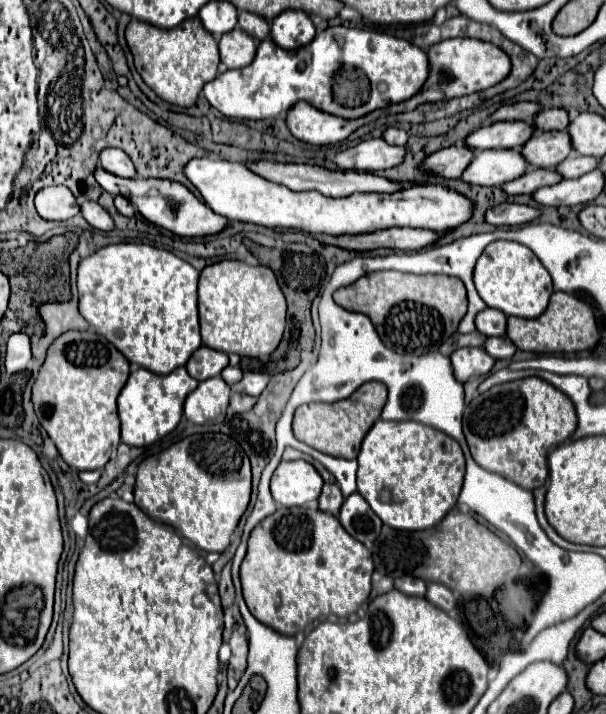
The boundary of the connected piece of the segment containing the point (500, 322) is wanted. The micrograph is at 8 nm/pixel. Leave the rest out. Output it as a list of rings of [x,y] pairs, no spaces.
[[[486,308],[476,316],[476,328],[484,336],[504,336],[506,334],[506,314],[494,308]]]

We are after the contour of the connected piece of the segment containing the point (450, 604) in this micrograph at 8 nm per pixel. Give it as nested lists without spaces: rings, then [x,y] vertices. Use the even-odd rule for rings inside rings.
[[[436,582],[428,584],[426,598],[428,598],[434,606],[442,608],[444,612],[450,612],[450,610],[456,608],[456,598],[454,598],[452,590],[448,590],[444,584],[436,584]]]

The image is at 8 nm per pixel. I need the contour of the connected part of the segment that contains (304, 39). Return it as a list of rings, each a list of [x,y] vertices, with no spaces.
[[[286,10],[270,26],[272,40],[284,50],[296,50],[312,42],[316,30],[310,16],[302,10]]]

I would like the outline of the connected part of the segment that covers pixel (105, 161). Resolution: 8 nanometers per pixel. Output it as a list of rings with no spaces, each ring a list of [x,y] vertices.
[[[104,148],[100,152],[100,166],[106,172],[120,176],[120,178],[134,178],[136,176],[134,164],[126,156],[126,152],[122,152],[120,148]]]

